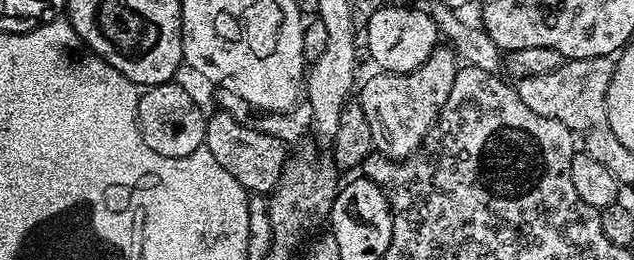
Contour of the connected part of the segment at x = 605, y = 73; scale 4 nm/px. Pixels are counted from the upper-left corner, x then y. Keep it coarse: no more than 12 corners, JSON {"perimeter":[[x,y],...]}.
{"perimeter":[[570,59],[518,79],[534,113],[573,133],[605,122],[615,62]]}

